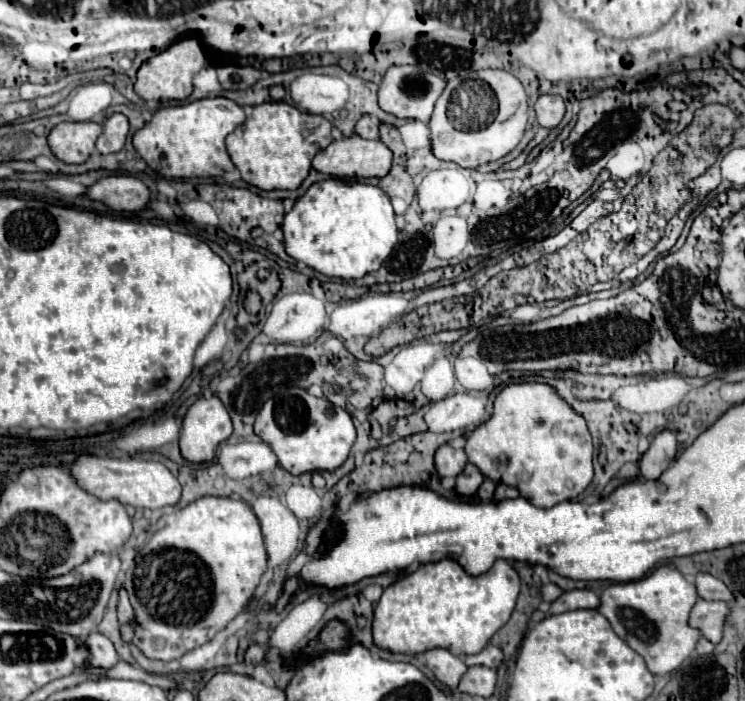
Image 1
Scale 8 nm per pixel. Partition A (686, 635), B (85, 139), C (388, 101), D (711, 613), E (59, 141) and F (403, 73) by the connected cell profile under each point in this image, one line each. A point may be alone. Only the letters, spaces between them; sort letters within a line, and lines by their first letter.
A
B E
C F
D

